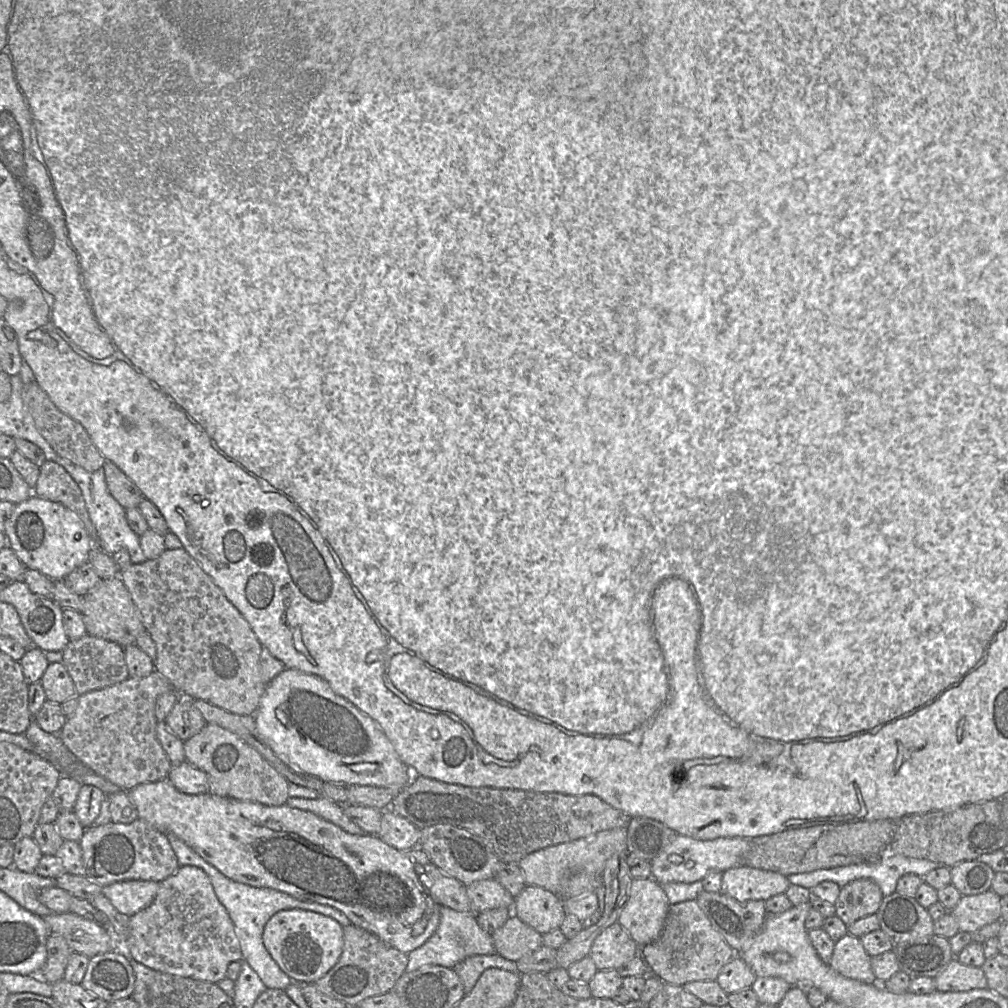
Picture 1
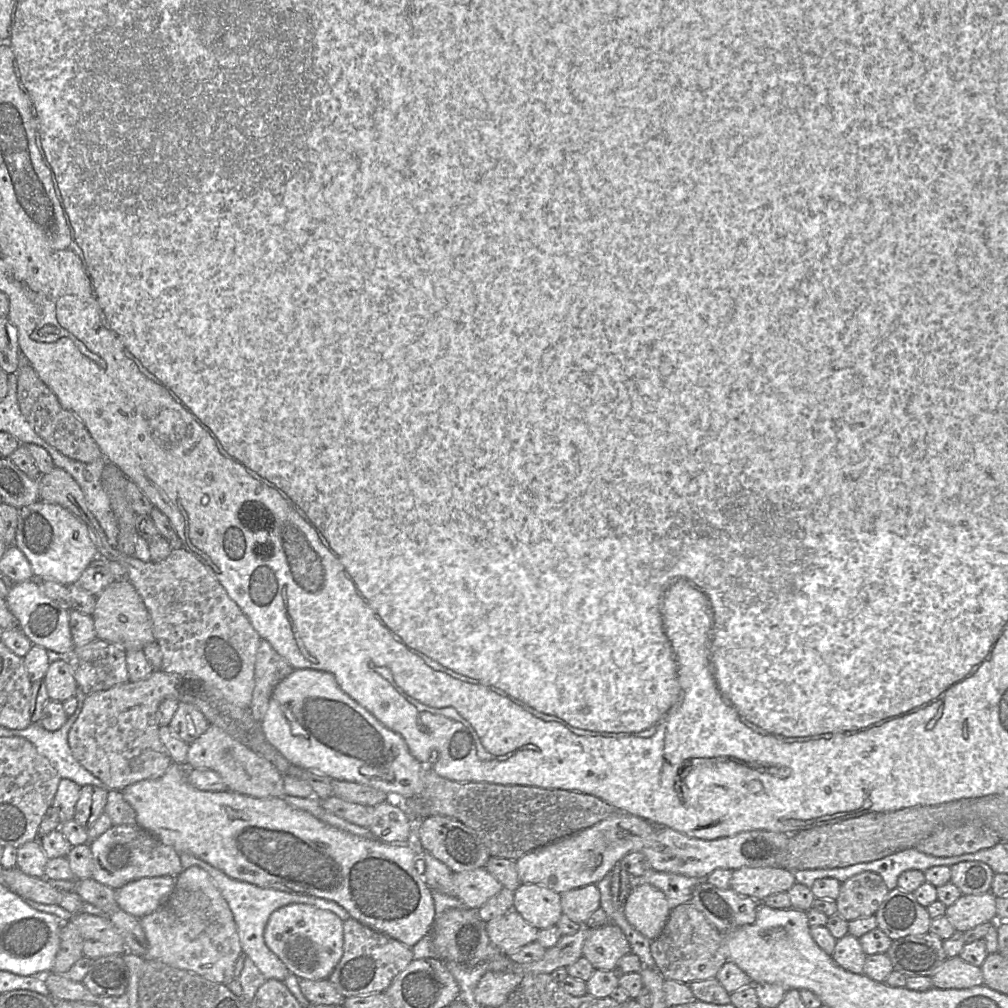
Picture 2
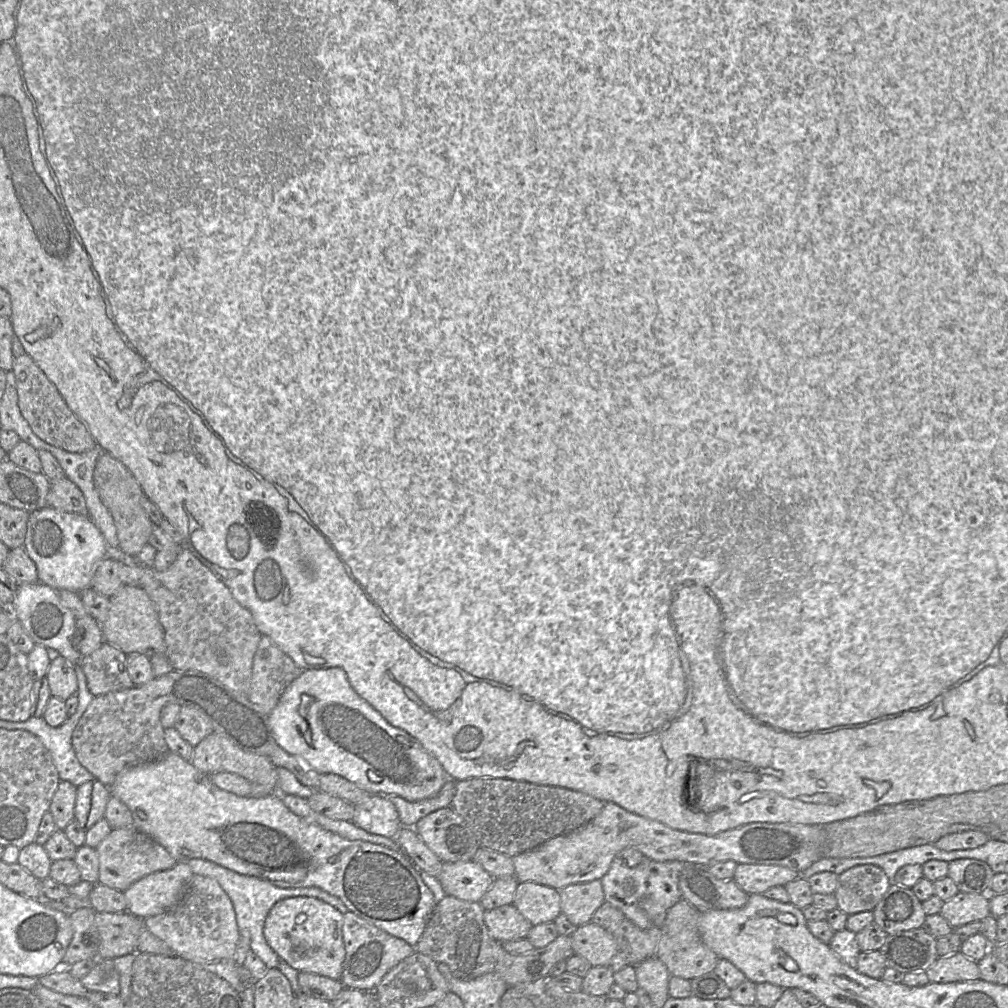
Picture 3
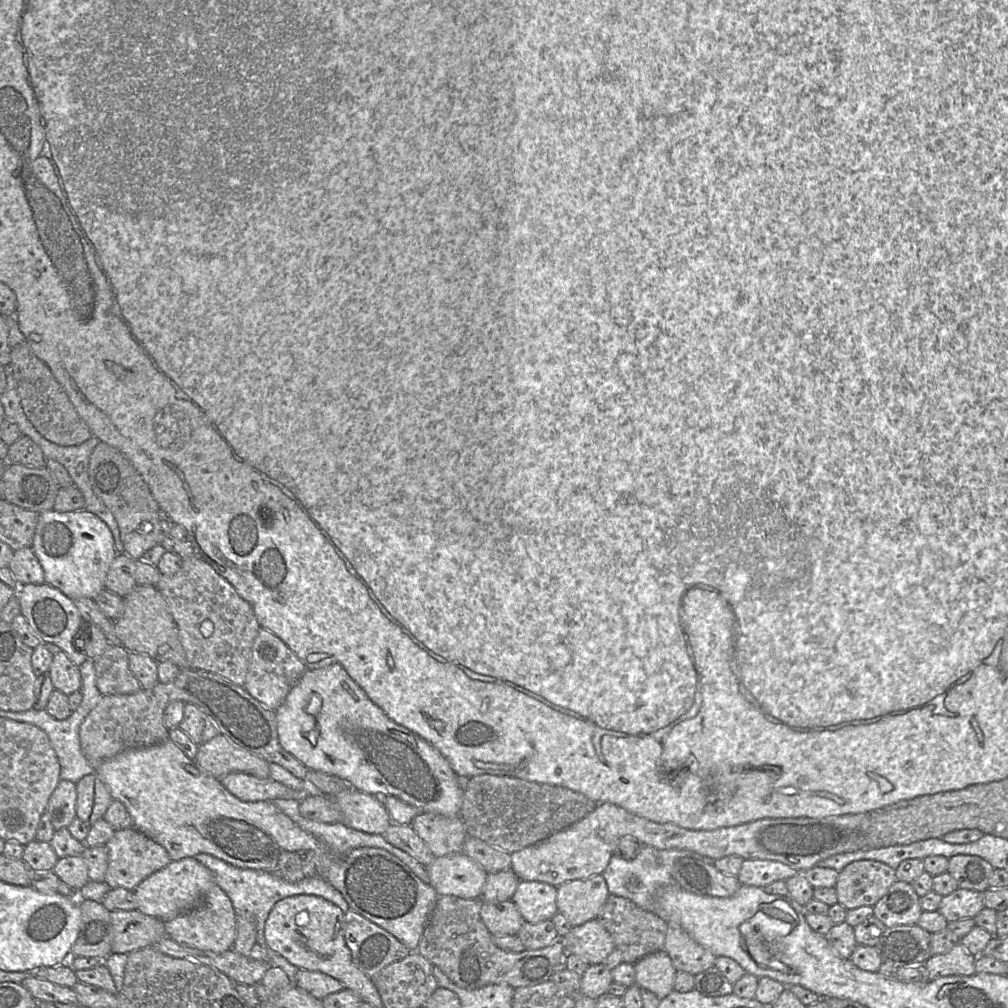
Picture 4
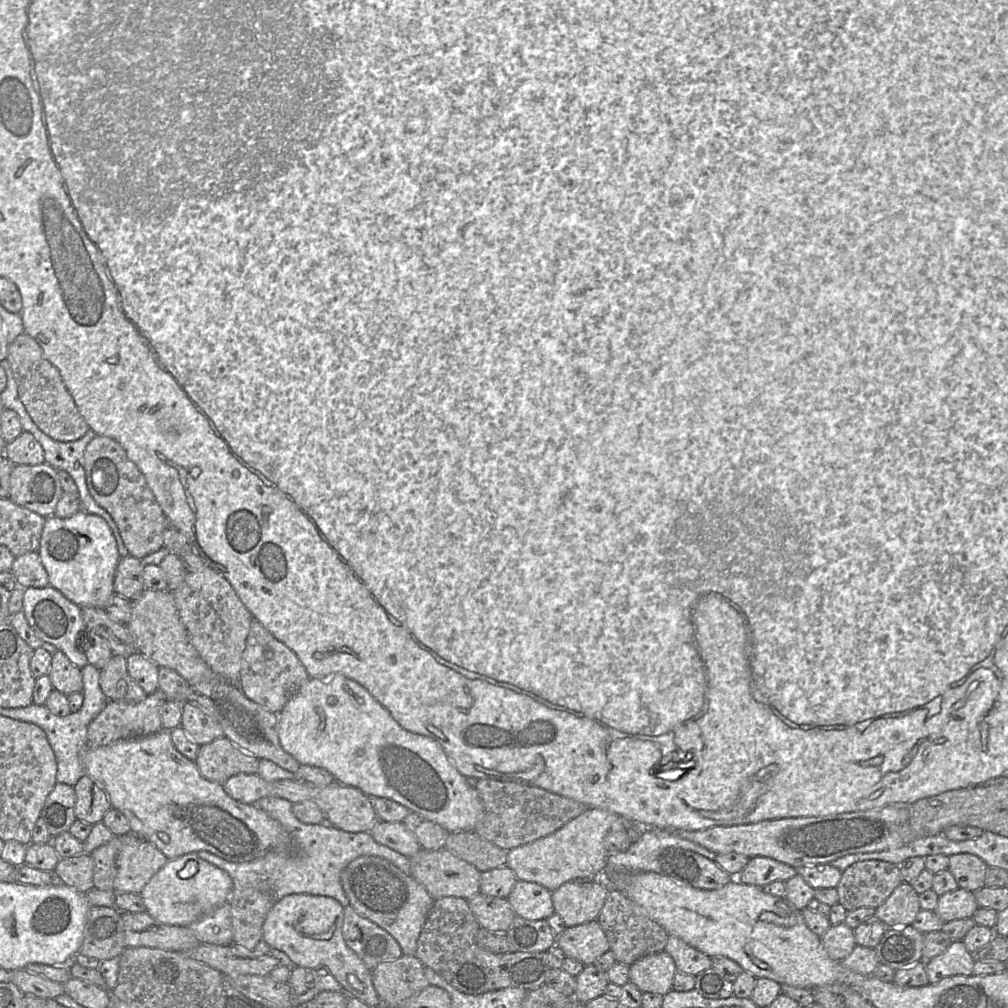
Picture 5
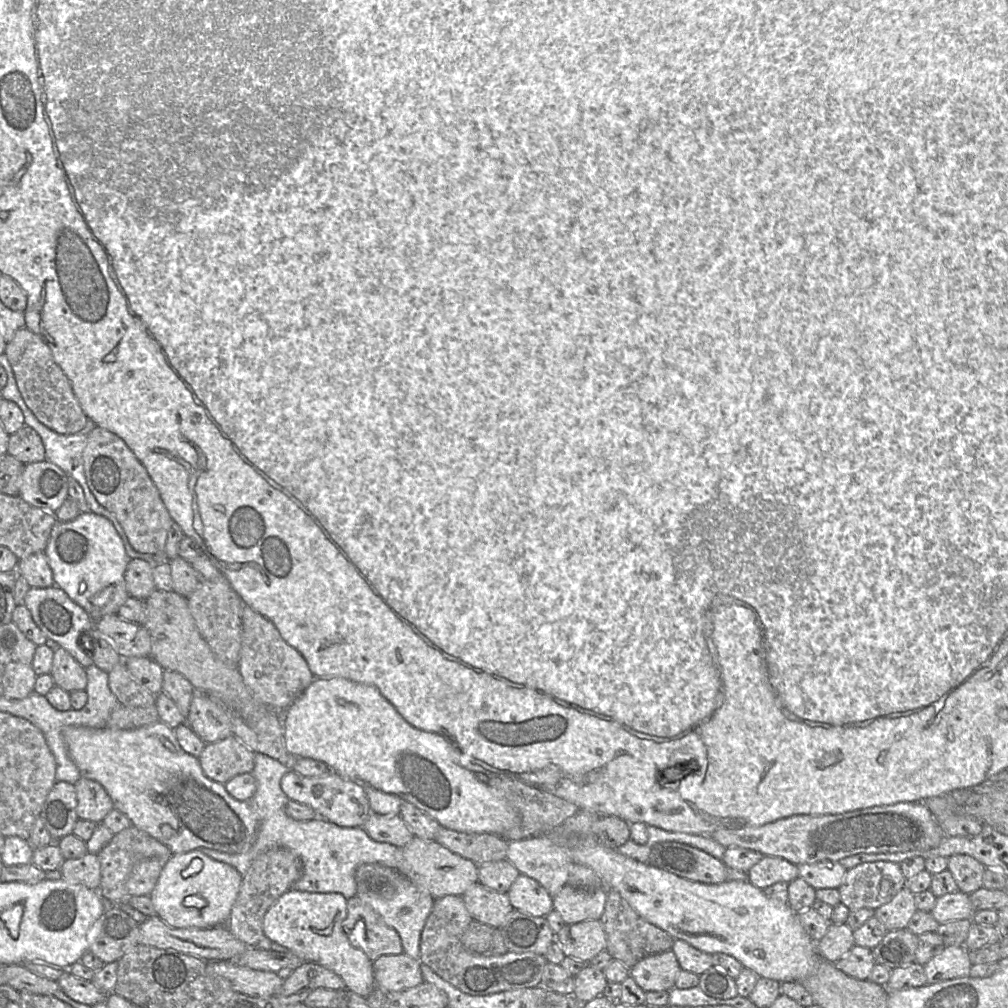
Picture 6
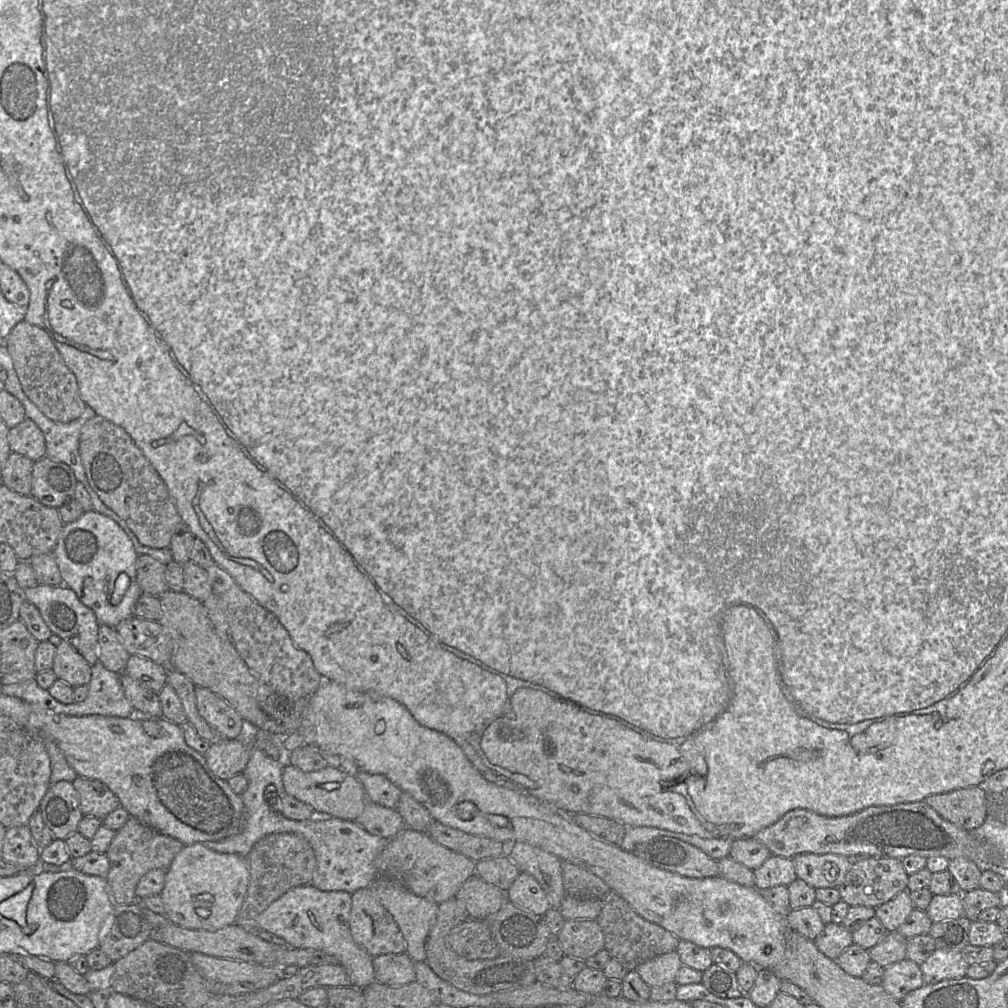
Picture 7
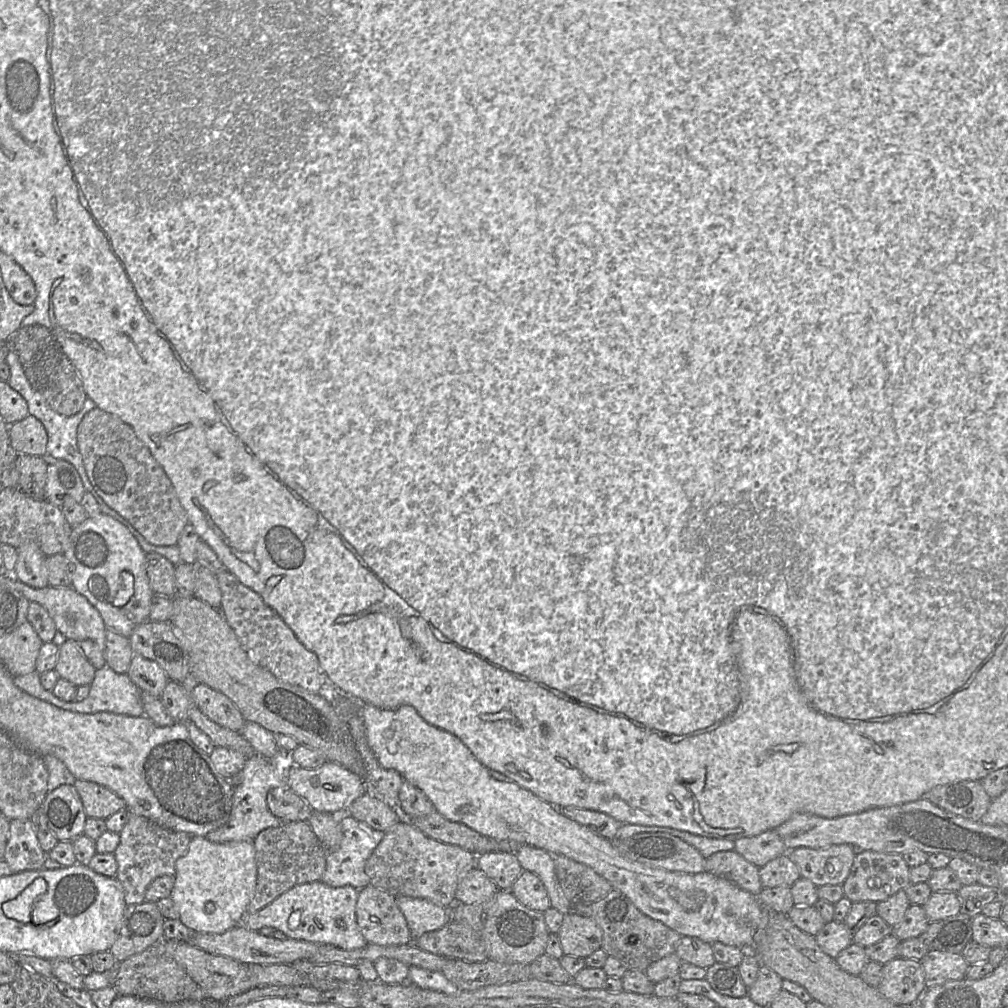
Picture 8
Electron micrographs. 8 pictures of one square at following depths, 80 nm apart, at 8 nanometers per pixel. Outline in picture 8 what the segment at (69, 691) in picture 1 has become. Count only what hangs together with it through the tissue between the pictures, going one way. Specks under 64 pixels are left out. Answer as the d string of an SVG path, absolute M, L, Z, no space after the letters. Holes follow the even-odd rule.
M67 639L59 646L57 663L54 670L75 686L90 685L97 669L89 662L80 646Z

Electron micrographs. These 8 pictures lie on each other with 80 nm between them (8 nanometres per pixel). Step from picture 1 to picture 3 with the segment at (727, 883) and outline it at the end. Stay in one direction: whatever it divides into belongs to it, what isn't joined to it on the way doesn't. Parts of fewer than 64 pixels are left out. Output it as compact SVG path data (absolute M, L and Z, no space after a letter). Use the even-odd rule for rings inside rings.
M738 864L733 880L748 895L763 894L771 887L795 880L799 873L778 865Z

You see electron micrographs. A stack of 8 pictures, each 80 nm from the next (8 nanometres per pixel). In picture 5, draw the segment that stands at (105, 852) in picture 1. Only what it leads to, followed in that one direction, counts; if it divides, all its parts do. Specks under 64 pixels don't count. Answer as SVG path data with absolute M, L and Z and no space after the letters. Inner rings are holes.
M132 832L122 835L120 842L113 890L116 893L140 894L168 859L153 843Z

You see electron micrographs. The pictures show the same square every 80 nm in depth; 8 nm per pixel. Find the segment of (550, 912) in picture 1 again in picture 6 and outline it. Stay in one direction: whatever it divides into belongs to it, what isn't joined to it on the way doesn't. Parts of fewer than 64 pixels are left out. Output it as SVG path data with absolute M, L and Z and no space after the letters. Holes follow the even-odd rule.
M519 874L507 891L513 909L534 916L545 917L553 909L553 897L536 880Z

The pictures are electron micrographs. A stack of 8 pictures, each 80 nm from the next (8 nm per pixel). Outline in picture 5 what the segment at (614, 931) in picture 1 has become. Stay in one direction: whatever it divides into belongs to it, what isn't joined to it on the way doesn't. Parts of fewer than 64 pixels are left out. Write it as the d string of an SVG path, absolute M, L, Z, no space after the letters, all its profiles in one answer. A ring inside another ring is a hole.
M596 919L566 927L557 937L556 945L566 957L576 959L585 966L593 964L610 950L607 937Z

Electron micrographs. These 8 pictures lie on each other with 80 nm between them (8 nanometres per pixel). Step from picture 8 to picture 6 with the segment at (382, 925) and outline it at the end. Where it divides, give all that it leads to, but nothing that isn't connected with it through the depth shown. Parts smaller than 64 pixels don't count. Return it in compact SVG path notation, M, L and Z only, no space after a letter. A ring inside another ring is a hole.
M357 895L347 900L347 915L342 928L351 945L362 950L372 962L382 955L397 955L403 952L397 931L388 926L382 917Z

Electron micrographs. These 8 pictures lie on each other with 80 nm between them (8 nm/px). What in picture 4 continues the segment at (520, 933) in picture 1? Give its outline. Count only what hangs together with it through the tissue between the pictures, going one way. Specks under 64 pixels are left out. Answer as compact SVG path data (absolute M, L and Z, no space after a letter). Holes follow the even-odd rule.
M480 900L480 916L488 931L496 936L517 935L525 922L511 900L503 902Z

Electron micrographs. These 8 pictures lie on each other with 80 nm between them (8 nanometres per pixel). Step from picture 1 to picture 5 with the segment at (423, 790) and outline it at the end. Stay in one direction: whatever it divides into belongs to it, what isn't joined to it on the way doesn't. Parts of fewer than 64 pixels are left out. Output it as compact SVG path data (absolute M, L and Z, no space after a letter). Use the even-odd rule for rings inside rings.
M467 778L483 804L483 814L473 832L496 846L510 850L560 829L586 810L583 803L543 788L517 781Z

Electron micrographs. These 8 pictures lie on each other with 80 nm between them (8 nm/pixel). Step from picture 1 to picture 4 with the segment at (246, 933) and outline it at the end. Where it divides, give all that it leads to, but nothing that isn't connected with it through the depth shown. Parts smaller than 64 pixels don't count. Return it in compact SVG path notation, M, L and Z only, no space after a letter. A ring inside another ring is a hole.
M206 853L197 854L194 858L210 870L215 883L224 891L232 902L236 915L239 913L253 914L256 922L256 943L262 947L266 947L264 938L266 919L275 903L283 898L300 894L315 895L332 902L344 913L349 910L349 906L341 893L321 876L316 875L297 882L287 882L264 871L232 866Z

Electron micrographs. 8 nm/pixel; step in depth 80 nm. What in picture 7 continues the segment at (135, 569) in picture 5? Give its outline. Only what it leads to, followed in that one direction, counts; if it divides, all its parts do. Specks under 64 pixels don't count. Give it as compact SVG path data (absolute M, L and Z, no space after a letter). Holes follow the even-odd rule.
M143 554L136 561L136 580L143 594L160 596L168 590L165 578L166 565Z

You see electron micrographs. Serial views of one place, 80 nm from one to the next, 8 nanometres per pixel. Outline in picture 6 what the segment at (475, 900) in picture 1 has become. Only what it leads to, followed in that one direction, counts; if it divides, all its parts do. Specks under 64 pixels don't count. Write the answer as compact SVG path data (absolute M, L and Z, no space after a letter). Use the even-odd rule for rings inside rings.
M414 836L401 848L401 853L397 870L435 899L446 895L462 896L471 885L478 882L479 865L451 852L436 840L424 840Z

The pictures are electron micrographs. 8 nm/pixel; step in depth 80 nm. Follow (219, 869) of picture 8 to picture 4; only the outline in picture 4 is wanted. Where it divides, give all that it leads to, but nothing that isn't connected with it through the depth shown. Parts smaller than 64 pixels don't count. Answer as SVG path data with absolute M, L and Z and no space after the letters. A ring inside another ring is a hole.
M187 857L171 861L166 867L154 872L140 882L133 893L139 912L166 922L196 908L214 884L216 883L210 870L194 857Z

